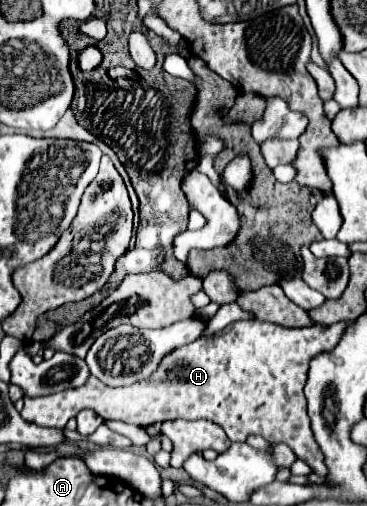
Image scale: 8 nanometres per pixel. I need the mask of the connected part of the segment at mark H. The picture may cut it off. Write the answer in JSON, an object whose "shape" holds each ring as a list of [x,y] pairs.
{"shape":[[[259,319],[235,321],[213,337],[201,337],[179,351],[169,353],[151,379],[131,387],[113,389],[99,379],[89,377],[83,387],[37,399],[23,399],[25,405],[21,417],[41,427],[59,429],[63,429],[81,409],[93,409],[103,419],[119,419],[141,427],[155,421],[163,423],[167,419],[209,419],[221,425],[231,441],[245,441],[253,433],[261,435],[271,445],[285,443],[315,471],[315,475],[325,477],[327,467],[311,433],[303,387],[309,361],[315,355],[331,351],[349,323],[351,321],[285,329]]]}

